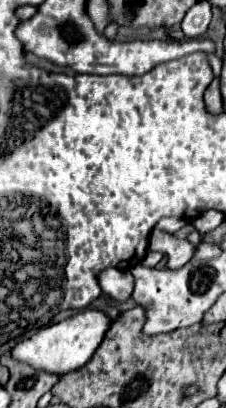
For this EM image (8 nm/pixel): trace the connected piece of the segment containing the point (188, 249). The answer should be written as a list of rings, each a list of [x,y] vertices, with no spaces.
[[[154,230],[150,236],[150,242],[168,242],[168,261],[166,263],[169,269],[179,269],[190,262],[190,258],[196,252],[196,244],[190,244],[188,240],[180,240],[172,234],[166,234],[162,230]]]

